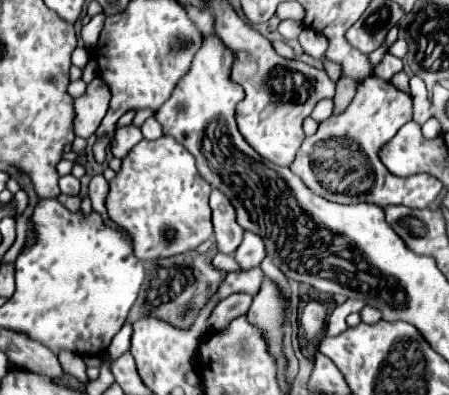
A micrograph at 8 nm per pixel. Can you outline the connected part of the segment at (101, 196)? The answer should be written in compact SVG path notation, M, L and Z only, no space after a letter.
M97 175L91 179L89 183L89 199L93 203L93 211L97 211L101 217L103 217L103 223L107 223L107 227L119 231L119 233L125 233L123 227L119 227L117 223L113 223L107 215L107 207L105 207L105 201L107 201L107 195L109 195L109 183L105 181L103 175Z

